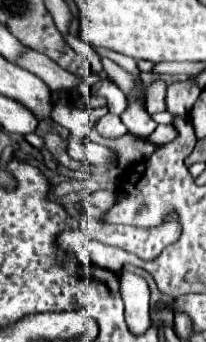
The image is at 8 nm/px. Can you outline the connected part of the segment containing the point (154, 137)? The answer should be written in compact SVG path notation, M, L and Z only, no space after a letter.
M159 124L158 128L150 134L150 136L144 136L144 140L146 142L150 142L150 144L154 144L154 146L160 146L160 144L166 144L166 142L170 142L170 140L174 140L174 136L176 136L176 130L172 128L171 124Z

